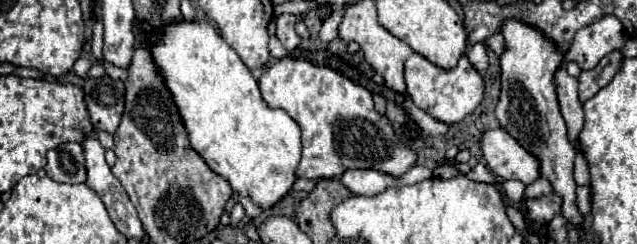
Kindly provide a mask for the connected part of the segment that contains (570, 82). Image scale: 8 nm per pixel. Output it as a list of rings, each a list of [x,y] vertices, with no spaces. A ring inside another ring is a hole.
[[[563,64],[555,70],[555,88],[557,88],[557,100],[559,100],[561,114],[567,122],[569,140],[577,142],[579,132],[583,130],[583,108],[581,108],[583,104],[577,98],[577,78],[569,76]]]

